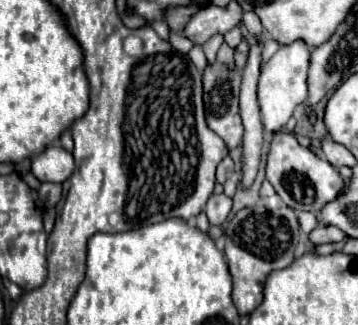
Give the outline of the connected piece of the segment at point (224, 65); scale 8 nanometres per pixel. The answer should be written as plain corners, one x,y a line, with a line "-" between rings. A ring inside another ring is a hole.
223,42
215,62
207,64
207,68
203,70
203,90
205,90
203,100
205,100
207,126
225,140
227,148
237,148
243,140
243,122
239,116
239,86
241,86
241,70
235,70
233,48
229,48

